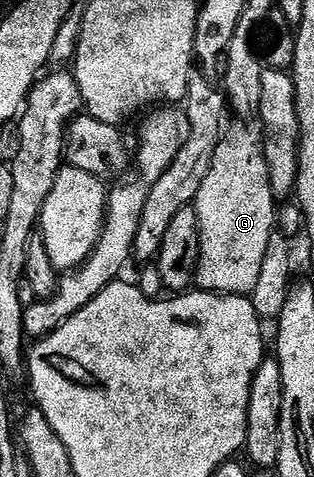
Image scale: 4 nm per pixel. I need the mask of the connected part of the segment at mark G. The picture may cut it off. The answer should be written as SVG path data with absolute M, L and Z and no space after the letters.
M220 141L213 155L213 167L209 167L193 206L199 220L197 285L209 293L251 295L260 278L262 256L277 229L277 198L269 183L262 148L242 149L229 141Z

